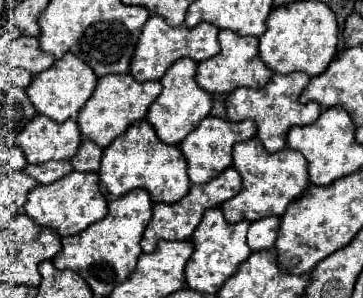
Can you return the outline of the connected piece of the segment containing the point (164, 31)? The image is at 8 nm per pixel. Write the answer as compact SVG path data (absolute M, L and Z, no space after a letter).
M150 16L142 28L140 38L138 38L138 46L136 46L134 58L130 62L130 74L134 78L138 78L138 82L160 80L162 74L180 58L192 58L194 62L202 62L202 60L216 56L218 52L220 52L220 44L218 44L218 28L216 26L202 22L196 28L186 28L186 26L172 28L166 24L164 18Z

